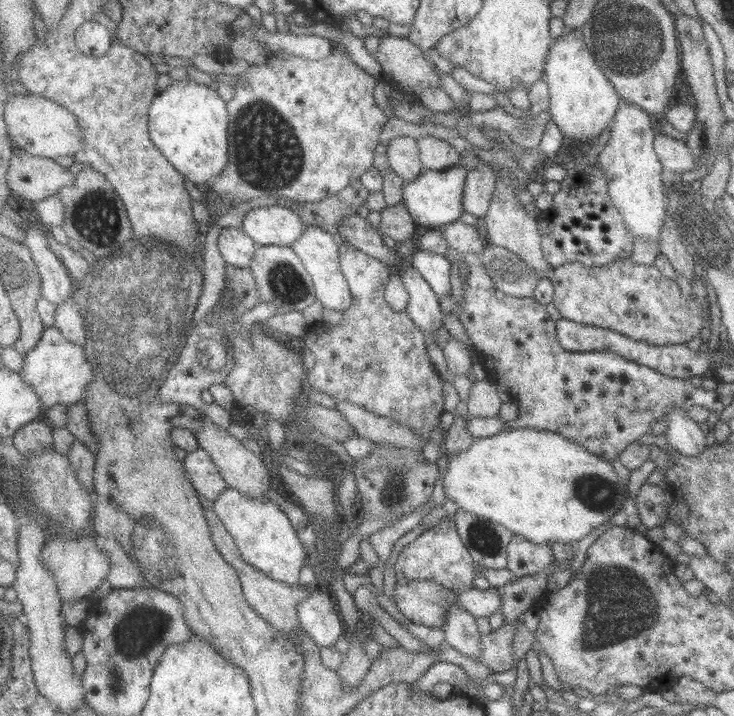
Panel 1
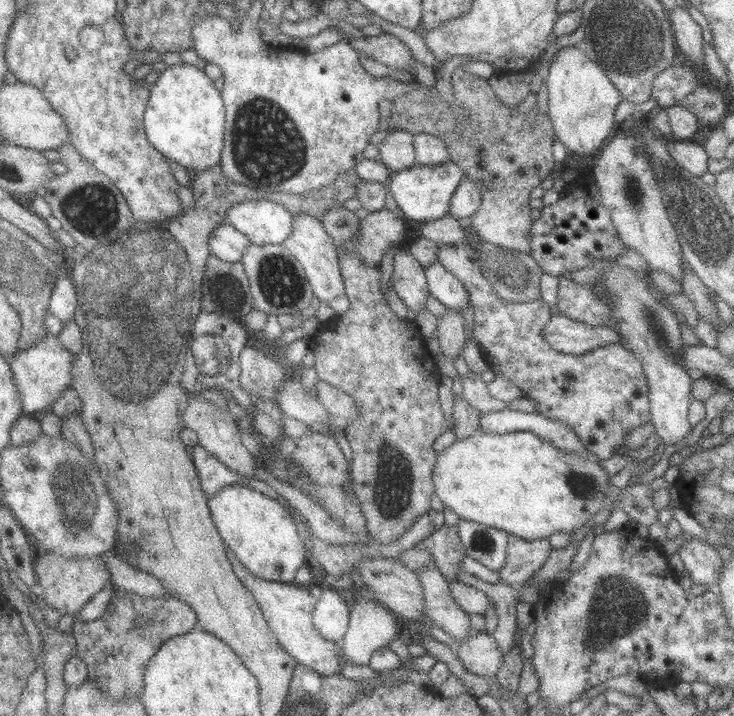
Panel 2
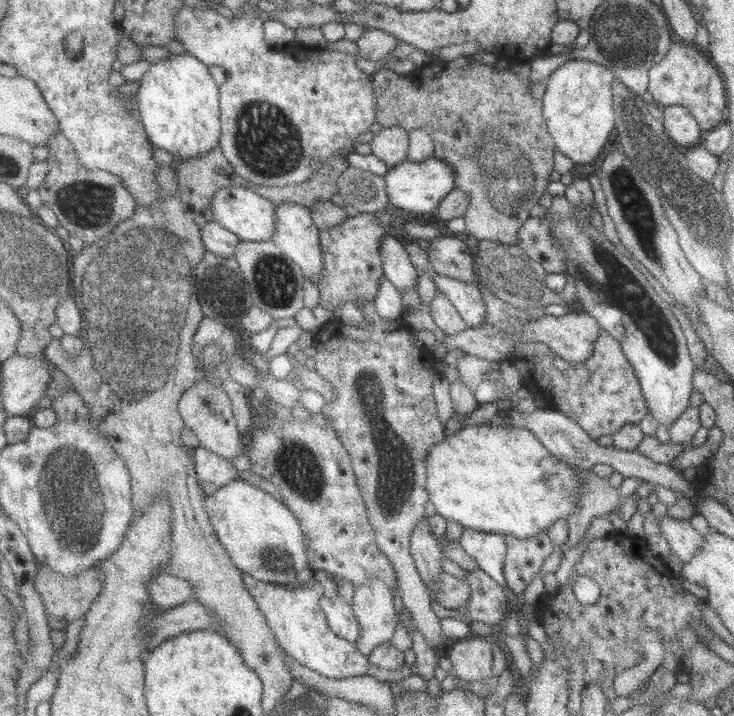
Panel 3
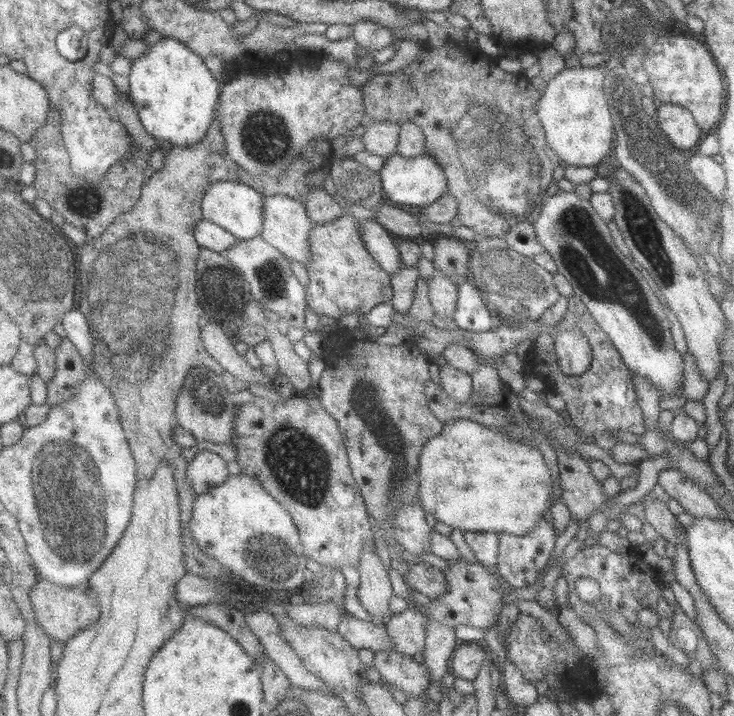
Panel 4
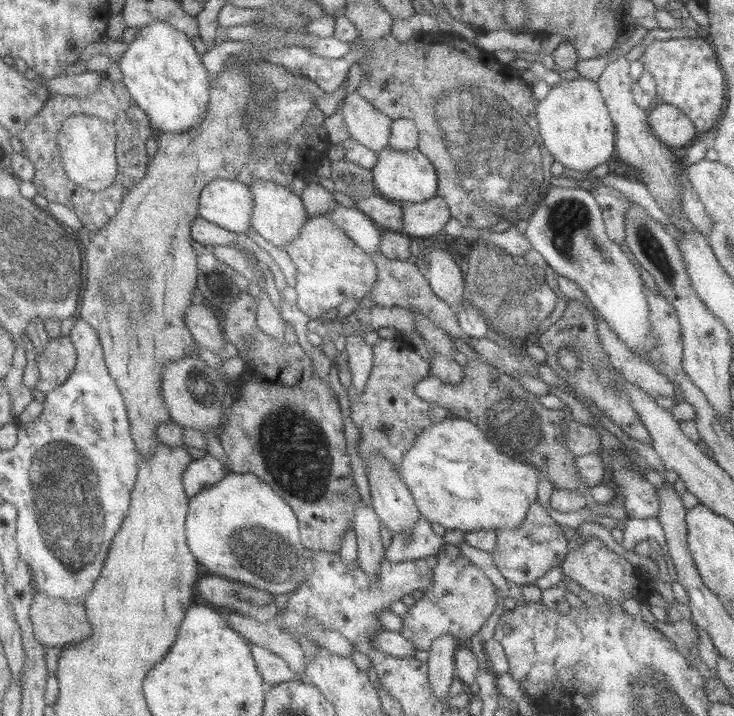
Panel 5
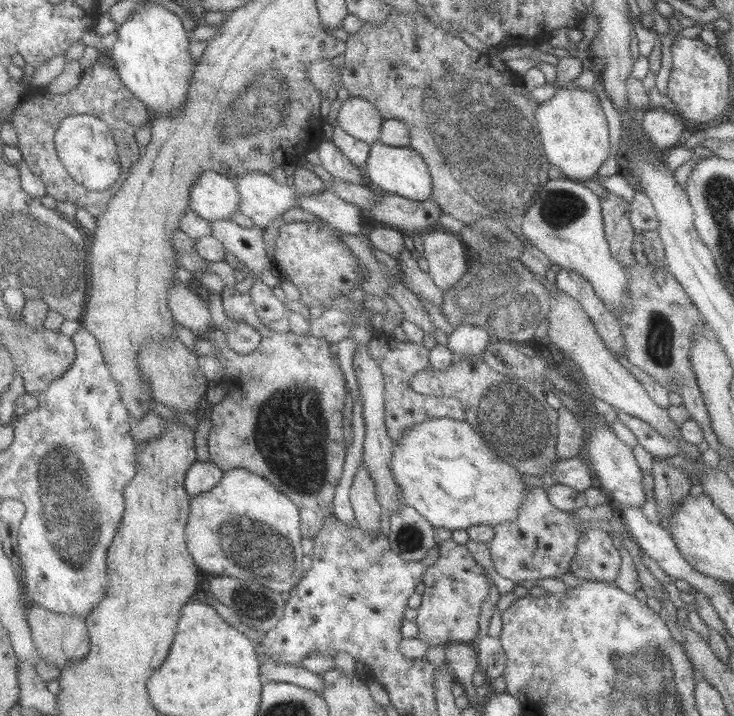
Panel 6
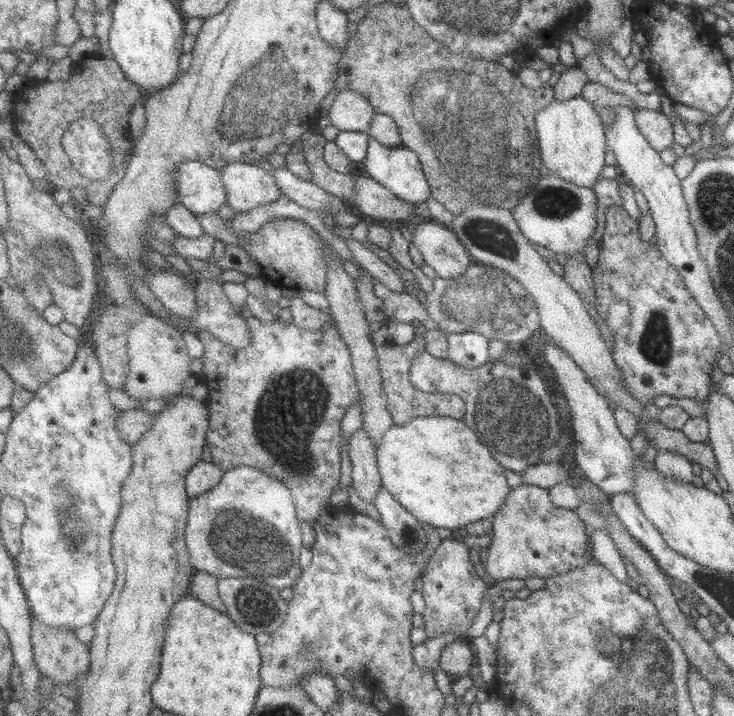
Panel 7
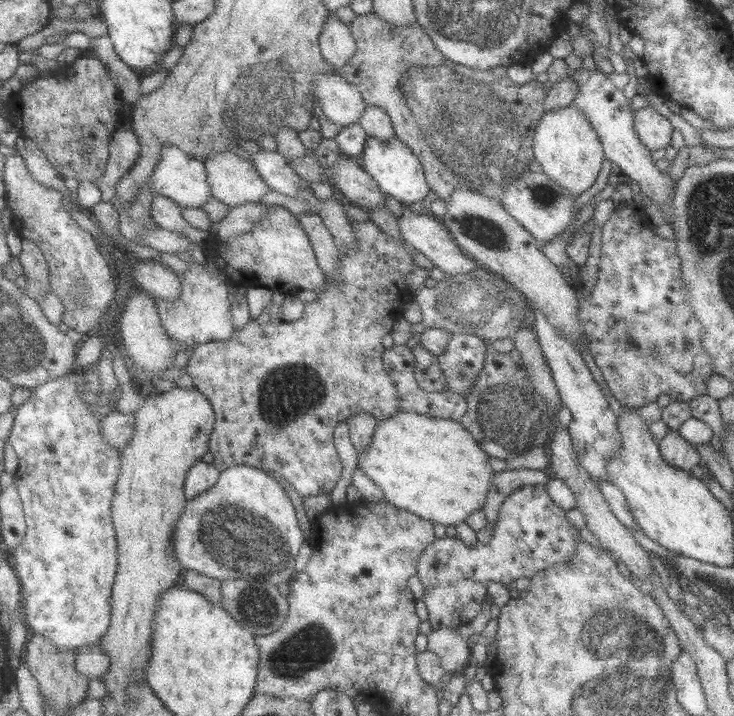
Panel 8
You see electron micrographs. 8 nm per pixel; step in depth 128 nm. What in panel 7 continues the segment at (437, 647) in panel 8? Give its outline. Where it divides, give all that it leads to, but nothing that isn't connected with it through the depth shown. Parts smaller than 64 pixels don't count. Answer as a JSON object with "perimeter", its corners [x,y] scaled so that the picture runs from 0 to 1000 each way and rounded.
{"perimeter":[[[619,894],[605,904],[598,929],[608,940],[619,941],[623,947],[643,943],[649,932],[646,905],[642,899]]]}

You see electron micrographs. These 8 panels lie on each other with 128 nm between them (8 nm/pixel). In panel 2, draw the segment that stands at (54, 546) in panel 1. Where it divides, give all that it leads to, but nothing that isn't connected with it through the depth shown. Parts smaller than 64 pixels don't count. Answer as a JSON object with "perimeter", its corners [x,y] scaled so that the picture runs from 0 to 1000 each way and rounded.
{"perimeter":[[[60,772],[53,775],[49,792],[56,807],[54,818],[59,821],[60,837],[86,859],[109,858],[134,827],[150,821],[154,816],[154,799],[140,777],[90,779],[84,775]]]}

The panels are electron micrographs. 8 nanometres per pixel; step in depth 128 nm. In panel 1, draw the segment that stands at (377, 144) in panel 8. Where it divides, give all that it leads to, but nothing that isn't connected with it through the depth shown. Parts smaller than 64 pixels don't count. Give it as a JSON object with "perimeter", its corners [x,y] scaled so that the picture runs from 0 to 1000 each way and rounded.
{"perimeter":[[[619,230],[605,237],[578,237],[565,253],[550,258],[552,284],[567,304],[567,310],[578,316],[597,318],[616,309],[627,307],[634,300],[632,274],[636,260],[636,233]]]}

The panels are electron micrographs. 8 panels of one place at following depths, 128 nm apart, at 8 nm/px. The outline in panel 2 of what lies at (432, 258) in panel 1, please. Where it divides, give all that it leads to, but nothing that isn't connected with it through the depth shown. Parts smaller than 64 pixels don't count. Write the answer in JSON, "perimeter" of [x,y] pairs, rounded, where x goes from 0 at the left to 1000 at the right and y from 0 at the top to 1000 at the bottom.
{"perimeter":[[[594,366],[594,370],[582,376],[584,399],[587,411],[609,432],[621,432],[632,436],[639,427],[639,409],[635,402],[627,397],[613,378],[608,377],[602,367]]]}

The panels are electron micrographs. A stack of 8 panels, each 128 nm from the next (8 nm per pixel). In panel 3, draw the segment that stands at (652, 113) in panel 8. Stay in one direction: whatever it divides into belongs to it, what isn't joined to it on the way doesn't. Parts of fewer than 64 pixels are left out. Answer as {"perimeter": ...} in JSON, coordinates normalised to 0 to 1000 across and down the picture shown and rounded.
{"perimeter":[[[916,147],[901,152],[907,184],[922,203],[943,205],[951,201],[956,180],[939,151]]]}

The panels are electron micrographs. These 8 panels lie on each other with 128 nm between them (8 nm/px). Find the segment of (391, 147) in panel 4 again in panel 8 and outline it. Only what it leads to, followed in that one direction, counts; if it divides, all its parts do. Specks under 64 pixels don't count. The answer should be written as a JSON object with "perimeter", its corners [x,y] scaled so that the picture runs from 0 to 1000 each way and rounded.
{"perimeter":[[[462,102],[436,103],[431,110],[431,123],[436,148],[456,172],[484,175],[488,169],[493,170],[501,156],[503,145],[495,126]]]}

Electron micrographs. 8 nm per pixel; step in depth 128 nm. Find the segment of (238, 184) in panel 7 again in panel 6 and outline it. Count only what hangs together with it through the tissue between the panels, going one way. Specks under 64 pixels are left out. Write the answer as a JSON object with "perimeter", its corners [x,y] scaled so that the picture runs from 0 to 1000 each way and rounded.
{"perimeter":[[[343,239],[323,250],[332,282],[330,296],[354,317],[368,318],[377,304],[409,288],[410,271],[402,260],[383,257],[360,239]]]}

